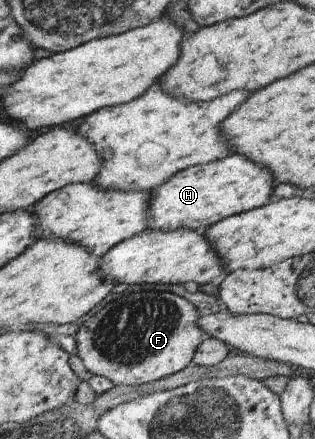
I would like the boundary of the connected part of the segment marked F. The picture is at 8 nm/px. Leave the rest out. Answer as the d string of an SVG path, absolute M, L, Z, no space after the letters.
M149 291L149 293L125 295L109 301L79 327L75 333L77 355L82 359L89 374L104 377L113 386L127 387L155 381L182 370L191 362L197 345L203 339L201 331L197 329L197 319L199 319L197 309L189 301L183 301L181 297L171 295L170 292Z

